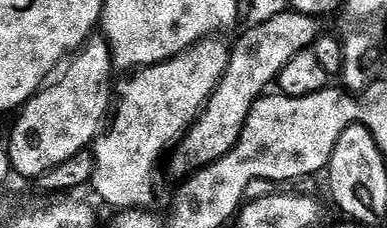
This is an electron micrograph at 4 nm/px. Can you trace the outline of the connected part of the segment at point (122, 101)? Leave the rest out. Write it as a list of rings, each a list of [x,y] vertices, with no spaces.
[[[222,36],[205,37],[202,41],[198,41],[193,47],[189,47],[184,53],[178,53],[175,57],[170,57],[168,61],[162,61],[156,65],[146,65],[144,69],[136,69],[123,82],[117,85],[117,104],[113,109],[113,116],[109,121],[109,128],[100,133],[93,142],[93,152],[95,154],[95,170],[93,171],[93,179],[90,188],[95,189],[95,193],[107,205],[112,205],[112,210],[126,211],[129,209],[147,209],[155,201],[155,172],[159,169],[159,160],[166,158],[169,151],[174,150],[175,146],[182,141],[192,123],[199,118],[199,113],[207,105],[207,100],[213,95],[215,88],[221,83],[225,71],[229,67],[231,59],[231,45],[223,42]]]

